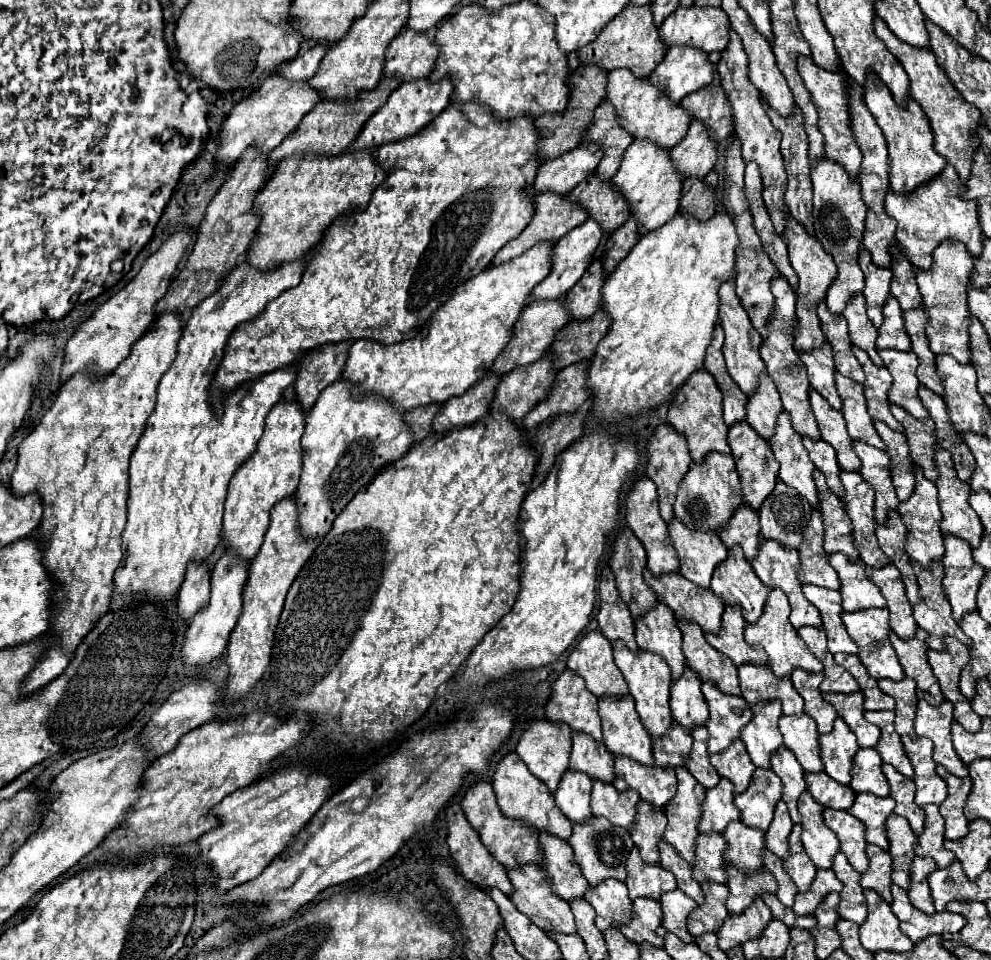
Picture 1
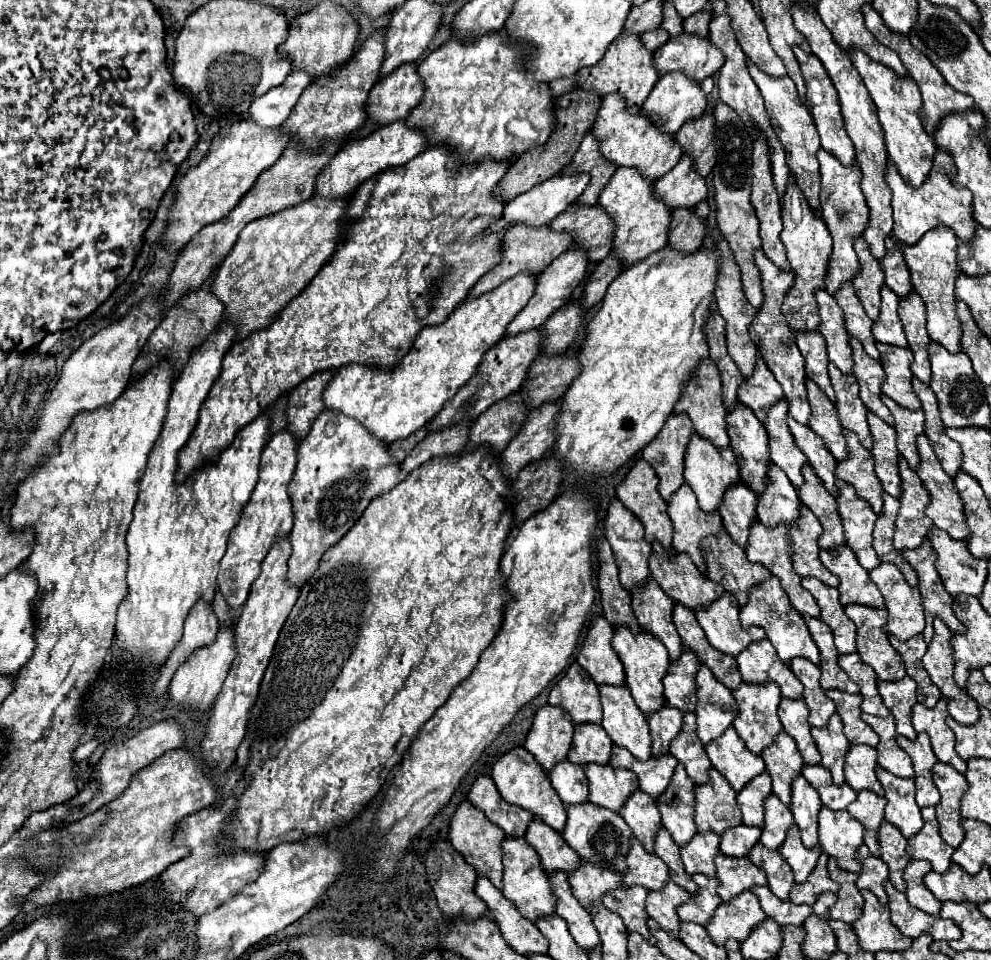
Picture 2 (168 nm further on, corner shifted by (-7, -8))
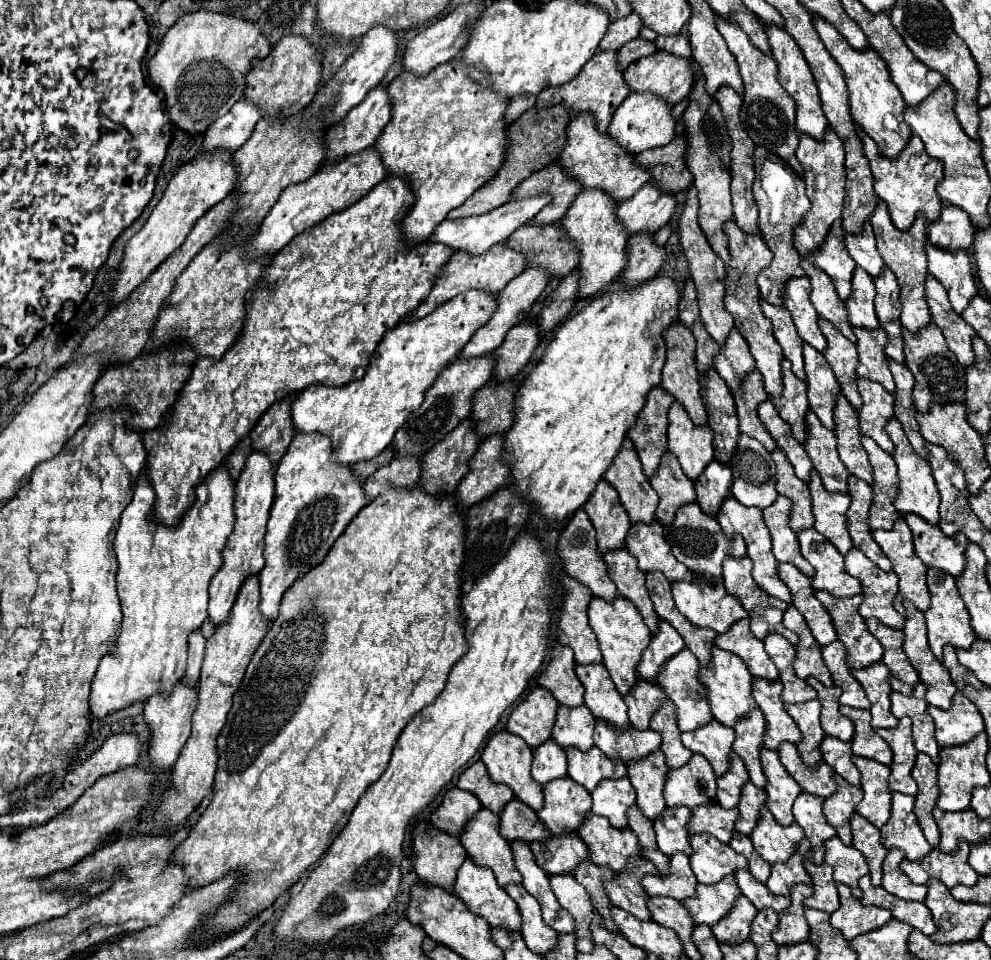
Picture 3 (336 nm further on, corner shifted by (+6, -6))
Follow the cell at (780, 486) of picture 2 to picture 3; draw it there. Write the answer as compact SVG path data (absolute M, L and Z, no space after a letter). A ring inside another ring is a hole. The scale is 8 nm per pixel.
M741 434L737 440L737 450L729 462L729 468L733 470L733 484L731 494L743 504L743 506L757 506L767 508L775 502L777 490L775 490L775 464L771 460L769 450L761 446L761 442L749 438L747 434Z

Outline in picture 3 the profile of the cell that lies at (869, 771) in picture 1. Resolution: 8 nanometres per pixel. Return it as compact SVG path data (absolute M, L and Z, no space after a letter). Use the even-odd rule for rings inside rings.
M825 736L819 744L823 762L827 762L841 778L845 778L847 782L859 786L859 770L855 768L855 764L851 762L851 750L849 744L837 740L837 738L829 738Z

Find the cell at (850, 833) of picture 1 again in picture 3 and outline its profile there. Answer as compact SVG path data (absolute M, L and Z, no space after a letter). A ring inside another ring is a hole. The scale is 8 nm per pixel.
M801 792L793 804L793 816L795 816L795 822L805 830L807 840L811 842L813 862L821 864L825 856L823 844L825 840L835 836L835 828L823 816L823 798Z

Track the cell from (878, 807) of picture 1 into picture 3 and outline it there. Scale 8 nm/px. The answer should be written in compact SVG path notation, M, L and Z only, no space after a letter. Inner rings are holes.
M833 774L833 780L837 782L835 794L823 800L823 814L825 818L835 826L839 840L845 846L851 846L851 814L855 812L855 804L861 802L861 790L859 786L853 786L845 782L841 776Z

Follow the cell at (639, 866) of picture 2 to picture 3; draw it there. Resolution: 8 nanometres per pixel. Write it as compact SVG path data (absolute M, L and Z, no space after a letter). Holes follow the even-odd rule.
M587 814L577 834L587 844L591 860L599 866L609 866L613 872L623 872L629 856L639 854L633 830L617 830L607 818L601 818L597 814Z

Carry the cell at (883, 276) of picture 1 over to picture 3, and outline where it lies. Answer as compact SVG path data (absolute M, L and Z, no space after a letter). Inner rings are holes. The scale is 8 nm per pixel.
M835 220L835 224L829 228L825 242L821 244L821 250L817 250L817 254L809 254L807 260L829 274L829 278L833 280L835 290L837 290L841 300L849 298L855 262L849 258L847 250L843 248L841 220Z

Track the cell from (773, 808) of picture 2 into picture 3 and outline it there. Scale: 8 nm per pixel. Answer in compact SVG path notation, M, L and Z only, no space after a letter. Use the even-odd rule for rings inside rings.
M745 782L741 788L741 800L739 800L739 818L735 822L735 830L741 834L751 834L759 820L759 810L765 806L765 790L753 786L751 782Z

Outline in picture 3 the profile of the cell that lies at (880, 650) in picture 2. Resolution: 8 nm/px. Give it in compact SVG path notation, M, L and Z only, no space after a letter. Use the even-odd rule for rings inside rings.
M815 590L815 598L823 602L825 610L829 612L833 626L837 630L839 640L845 644L847 650L847 664L851 668L863 668L869 664L877 664L883 658L883 646L879 640L867 630L865 620L857 612L859 604L863 602L859 596L849 598L835 598L827 592Z

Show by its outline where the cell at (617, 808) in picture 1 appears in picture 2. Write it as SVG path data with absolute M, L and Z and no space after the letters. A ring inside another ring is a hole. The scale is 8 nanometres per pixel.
M586 764L584 772L590 782L590 802L608 808L616 814L620 812L626 798L640 790L638 780L630 770L614 770L610 764Z

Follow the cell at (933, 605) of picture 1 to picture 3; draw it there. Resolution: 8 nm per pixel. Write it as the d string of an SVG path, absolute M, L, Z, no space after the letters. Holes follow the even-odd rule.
M897 518L897 524L891 530L873 530L871 534L885 556L891 560L893 572L899 576L899 592L895 594L895 600L909 600L925 612L929 608L929 592L925 584L927 566L917 558L913 550L907 522Z

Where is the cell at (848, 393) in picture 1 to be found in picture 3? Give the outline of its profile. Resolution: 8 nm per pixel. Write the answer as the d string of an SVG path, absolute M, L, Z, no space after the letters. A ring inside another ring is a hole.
M807 342L803 344L805 358L805 382L807 382L807 400L811 410L819 416L823 426L833 430L833 406L837 400L837 392L841 392L837 380L833 378L831 368L827 366L821 352L813 350Z

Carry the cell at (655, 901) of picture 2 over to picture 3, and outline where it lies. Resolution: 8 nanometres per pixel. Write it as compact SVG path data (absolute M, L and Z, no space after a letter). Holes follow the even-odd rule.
M637 858L633 862L633 870L629 874L615 874L613 880L605 882L605 890L611 898L611 902L629 914L635 914L639 920L649 920L651 914L647 910L647 894L641 888L641 878L645 874L657 874L657 868L653 862L645 858Z

